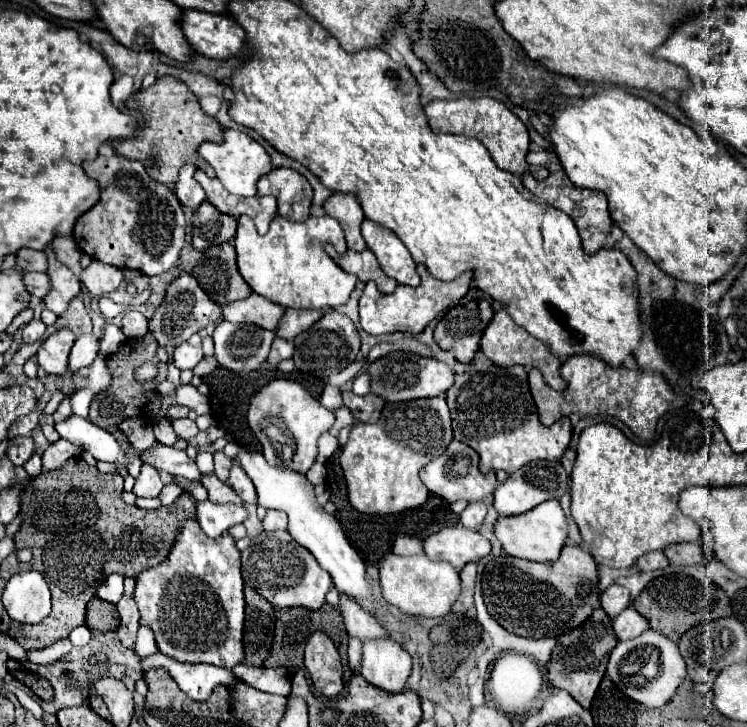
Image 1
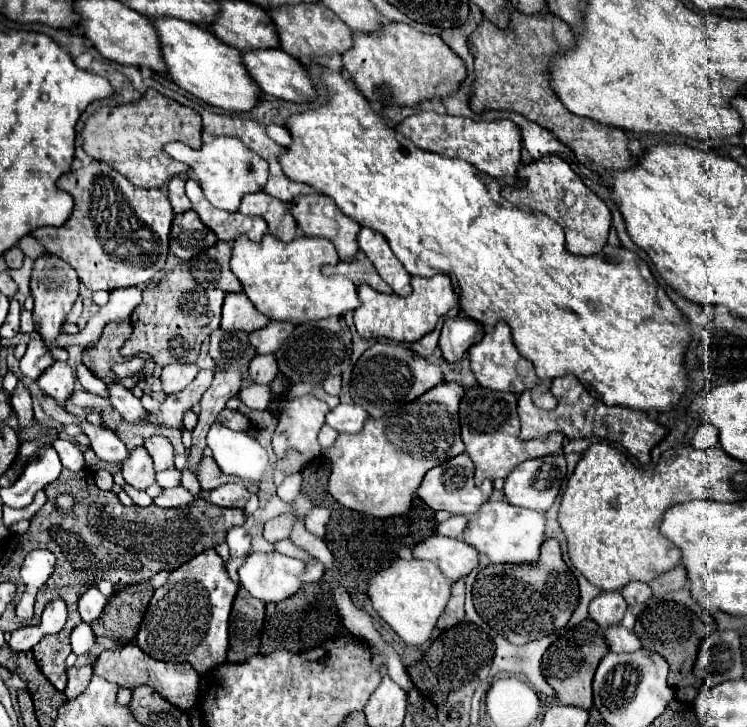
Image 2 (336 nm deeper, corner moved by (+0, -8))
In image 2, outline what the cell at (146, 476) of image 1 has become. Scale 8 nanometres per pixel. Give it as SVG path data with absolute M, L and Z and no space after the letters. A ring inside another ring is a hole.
M136 446L128 452L128 460L122 466L122 476L126 480L126 484L138 488L138 490L146 490L148 486L156 484L154 478L154 468L152 468L152 458L146 452L144 446Z

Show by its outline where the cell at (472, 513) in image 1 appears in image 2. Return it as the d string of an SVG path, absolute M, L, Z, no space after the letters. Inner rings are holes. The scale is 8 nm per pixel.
M450 516L448 520L440 522L440 524L436 526L436 530L438 530L440 536L460 538L462 532L464 532L464 528L466 528L466 524L468 524L468 518L466 518L466 516Z

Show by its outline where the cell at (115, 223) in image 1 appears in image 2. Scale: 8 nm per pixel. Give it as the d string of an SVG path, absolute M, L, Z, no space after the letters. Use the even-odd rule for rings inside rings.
M92 162L80 170L70 170L64 176L60 176L56 186L74 198L72 216L60 228L44 226L34 230L32 236L40 240L40 244L46 248L48 254L54 254L64 262L68 262L78 272L80 282L88 290L110 292L124 286L146 288L146 284L162 272L168 256L168 234L174 220L174 212L162 190L136 188L120 172L116 172L112 166L104 162Z

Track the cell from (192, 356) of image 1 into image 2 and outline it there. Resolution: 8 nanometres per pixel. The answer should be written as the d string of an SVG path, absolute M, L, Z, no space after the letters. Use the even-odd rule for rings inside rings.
M170 364L168 368L162 370L162 390L164 394L174 394L186 388L198 374L196 364Z

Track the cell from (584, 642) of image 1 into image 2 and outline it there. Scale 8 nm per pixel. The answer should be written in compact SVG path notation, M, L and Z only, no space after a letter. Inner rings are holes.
M590 618L580 622L574 628L568 628L554 644L548 648L548 656L544 656L544 676L548 676L548 684L554 688L558 700L568 706L592 708L592 678L598 662L608 652L606 640L598 624Z

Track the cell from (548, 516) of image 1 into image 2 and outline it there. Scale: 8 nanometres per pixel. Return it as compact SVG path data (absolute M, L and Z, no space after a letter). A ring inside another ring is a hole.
M488 500L482 504L482 508L474 514L474 518L468 520L468 528L464 530L464 542L474 546L480 554L486 554L492 564L524 564L524 562L536 562L540 556L540 546L546 540L544 536L544 514L528 508L518 508L508 502L492 502Z

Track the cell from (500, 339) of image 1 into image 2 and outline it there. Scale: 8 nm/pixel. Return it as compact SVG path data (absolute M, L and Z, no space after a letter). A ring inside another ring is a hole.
M504 322L492 326L484 334L484 338L468 350L468 358L470 358L470 368L472 368L480 386L490 388L490 390L512 392L512 394L522 394L524 390L528 390L532 394L532 400L538 404L538 408L544 408L544 410L556 408L558 402L556 402L556 398L550 396L550 382L540 380L534 372L534 366L518 354L518 350L512 344L510 328Z

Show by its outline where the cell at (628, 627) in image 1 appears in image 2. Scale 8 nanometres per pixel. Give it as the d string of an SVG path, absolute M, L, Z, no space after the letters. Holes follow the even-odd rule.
M622 624L608 626L604 632L604 638L606 638L610 652L636 652L642 648L636 634L626 630Z

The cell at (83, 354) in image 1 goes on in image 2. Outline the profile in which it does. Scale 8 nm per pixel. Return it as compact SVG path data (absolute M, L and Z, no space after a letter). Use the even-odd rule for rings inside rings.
M56 360L36 382L44 394L54 396L54 400L66 402L74 392L76 374L68 362Z

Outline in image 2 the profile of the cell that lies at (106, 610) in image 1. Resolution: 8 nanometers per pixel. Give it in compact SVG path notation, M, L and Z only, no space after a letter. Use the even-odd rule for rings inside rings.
M150 580L140 584L128 584L124 588L118 586L112 598L108 598L108 604L100 618L90 624L94 634L108 636L120 646L132 642L152 594L154 586L150 584Z

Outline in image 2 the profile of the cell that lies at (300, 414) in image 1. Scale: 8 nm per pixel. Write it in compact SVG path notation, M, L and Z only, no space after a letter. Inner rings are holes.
M312 394L290 400L284 412L280 414L278 426L274 430L272 446L276 456L284 458L288 450L318 456L320 454L318 432L328 412L330 412L328 404L314 398Z

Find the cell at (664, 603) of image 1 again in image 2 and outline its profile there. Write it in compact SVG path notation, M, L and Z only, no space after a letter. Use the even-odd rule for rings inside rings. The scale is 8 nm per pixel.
M658 600L658 602L648 602L644 612L640 612L636 620L636 636L642 642L642 648L650 652L658 652L660 656L666 658L670 664L670 678L668 684L672 688L684 688L684 686L694 686L700 688L702 680L696 680L692 672L692 664L696 662L696 652L700 646L700 640L708 634L708 628L704 622L686 606L676 604L672 600Z

